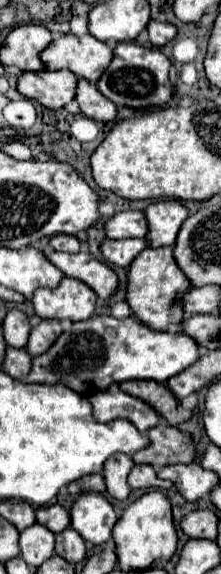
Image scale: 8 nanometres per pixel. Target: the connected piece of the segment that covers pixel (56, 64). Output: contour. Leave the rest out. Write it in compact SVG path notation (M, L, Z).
M63 34L55 38L41 54L47 70L71 70L75 76L89 80L91 84L107 70L113 58L111 46L99 42L91 34L73 36Z

